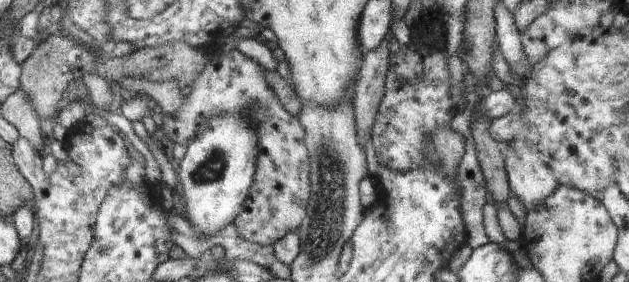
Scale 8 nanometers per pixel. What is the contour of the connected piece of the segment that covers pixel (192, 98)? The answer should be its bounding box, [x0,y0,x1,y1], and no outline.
[161,49,311,245]

